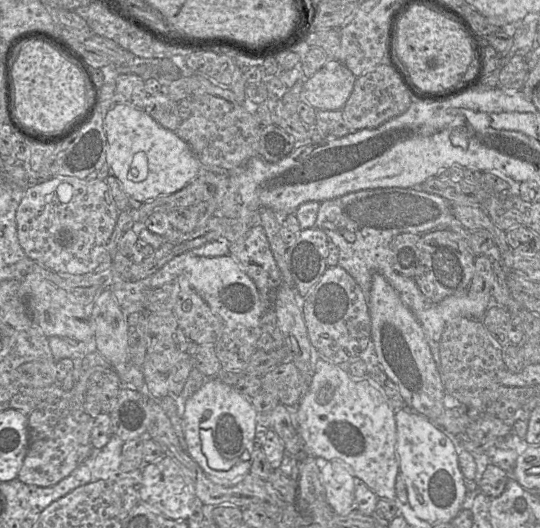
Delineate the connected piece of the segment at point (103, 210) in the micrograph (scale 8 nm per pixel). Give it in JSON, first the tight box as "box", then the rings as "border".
{"box":[16,177,118,274],"border":[[[53,177],[25,188],[16,212],[18,240],[28,258],[49,270],[88,274],[101,263],[118,215],[105,180]]]}

